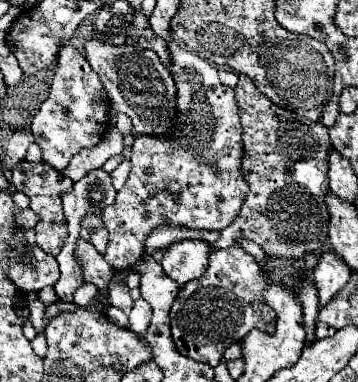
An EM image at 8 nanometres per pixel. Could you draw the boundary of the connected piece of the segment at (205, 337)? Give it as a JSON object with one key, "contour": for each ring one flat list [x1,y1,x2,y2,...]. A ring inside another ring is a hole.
{"contour":[[229,247,229,249,211,249,209,251,209,267,207,271,199,277,189,281,189,285,185,285,173,307,171,307,171,333,173,333,173,341,175,347,181,355,189,355,189,359,193,361,201,361,207,365,217,365,219,359,223,357,223,351,235,343,241,341,251,329,261,329,267,333,273,333,275,329,275,313,271,311,271,307,263,305,263,291,267,289,267,281,261,277,261,267,255,261,255,257,251,257,247,251,243,251,241,247]]}

